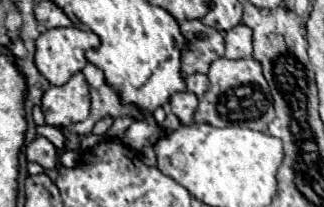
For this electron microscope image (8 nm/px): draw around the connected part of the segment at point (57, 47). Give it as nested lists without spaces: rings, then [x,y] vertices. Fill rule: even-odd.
[[[75,26],[53,28],[37,38],[35,64],[53,86],[61,86],[85,68],[85,50],[97,48],[99,44],[101,40],[93,32]]]

